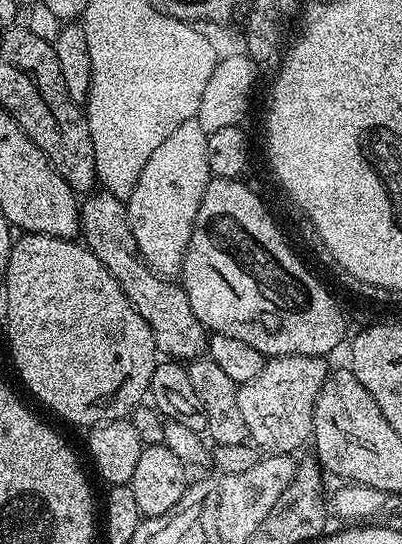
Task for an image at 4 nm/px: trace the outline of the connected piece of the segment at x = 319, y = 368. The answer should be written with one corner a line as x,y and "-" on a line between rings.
273,357
265,360
258,379
239,386
238,408
257,446
265,445
272,455
292,455
309,444
316,400
330,372
328,363
322,357

